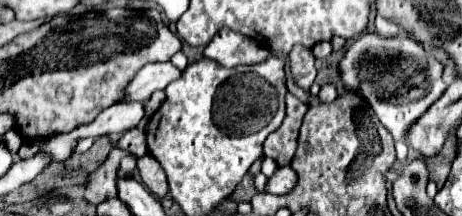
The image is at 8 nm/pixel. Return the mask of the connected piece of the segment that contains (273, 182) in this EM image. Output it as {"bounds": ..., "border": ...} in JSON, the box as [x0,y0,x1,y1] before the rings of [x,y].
{"bounds":[268,167,296,195],"border":[[[280,167],[272,179],[268,179],[268,193],[284,195],[290,193],[296,187],[296,173],[292,173],[292,167]]]}

